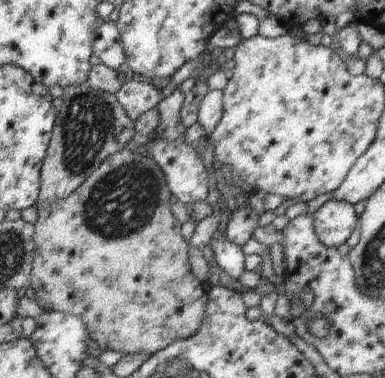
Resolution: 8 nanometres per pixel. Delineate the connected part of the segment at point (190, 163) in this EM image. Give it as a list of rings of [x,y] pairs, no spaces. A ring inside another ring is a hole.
[[[176,90],[167,98],[163,99],[157,105],[157,113],[159,113],[159,125],[154,132],[158,133],[157,137],[153,137],[145,149],[145,153],[150,156],[165,175],[168,189],[174,200],[183,203],[189,207],[194,203],[206,203],[209,195],[209,177],[205,167],[200,159],[195,145],[185,143],[186,128],[181,125],[180,112],[184,105],[184,94]]]

